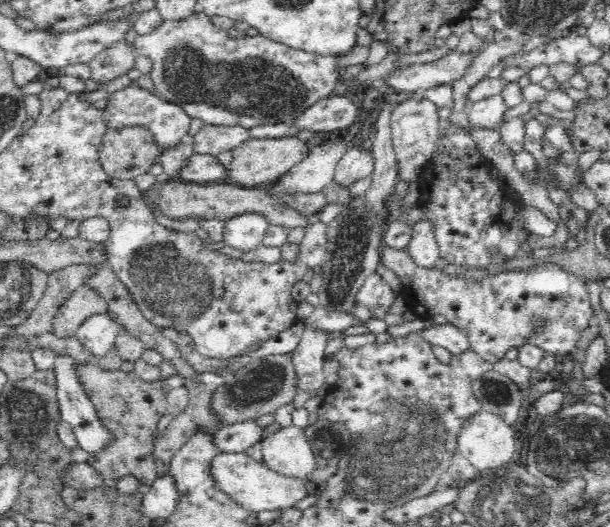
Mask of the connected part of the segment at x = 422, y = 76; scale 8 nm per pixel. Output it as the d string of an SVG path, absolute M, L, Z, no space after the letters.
M483 41L482 49L459 53L457 50L450 52L436 61L424 64L410 64L399 68L390 78L386 79L386 84L396 89L396 91L413 93L418 89L430 89L439 85L454 84L460 80L478 59L478 55L488 47L488 43Z

